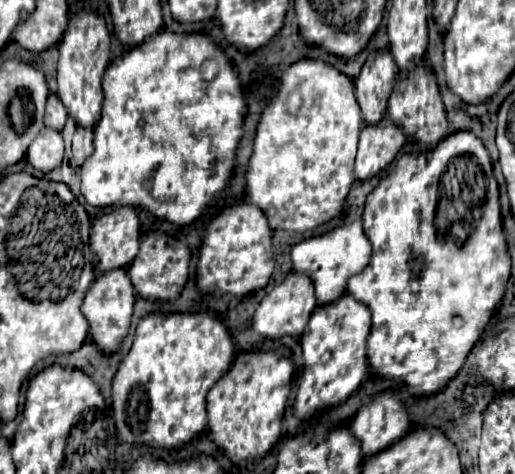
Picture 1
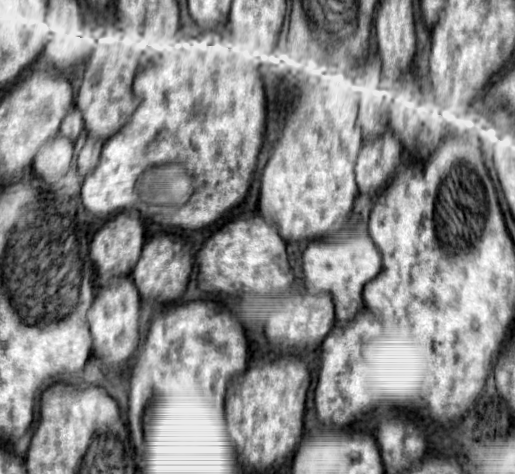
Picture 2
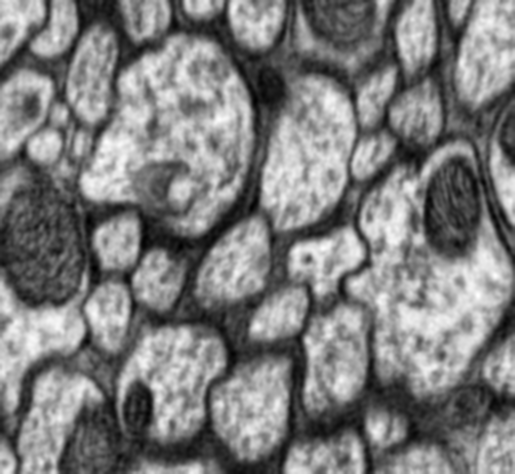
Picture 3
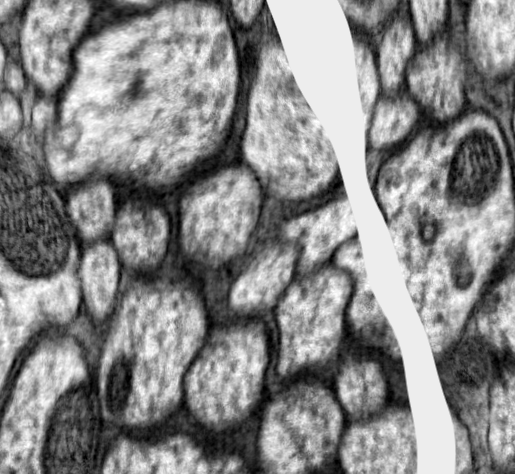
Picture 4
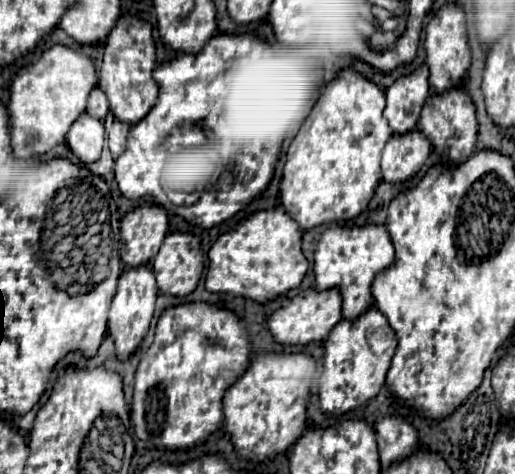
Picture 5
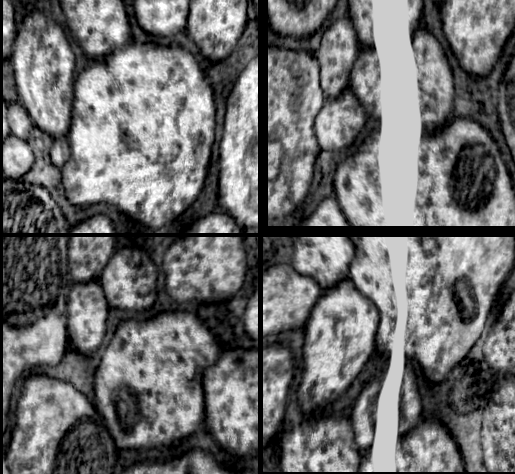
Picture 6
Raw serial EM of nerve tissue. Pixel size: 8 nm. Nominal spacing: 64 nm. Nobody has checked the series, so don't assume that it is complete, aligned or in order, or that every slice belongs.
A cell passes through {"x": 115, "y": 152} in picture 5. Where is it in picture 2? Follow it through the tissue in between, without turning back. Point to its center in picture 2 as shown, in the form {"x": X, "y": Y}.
{"x": 89, "y": 159}

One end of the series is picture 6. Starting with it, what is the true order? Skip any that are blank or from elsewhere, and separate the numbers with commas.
6, 4, 1, 3, 2, 5

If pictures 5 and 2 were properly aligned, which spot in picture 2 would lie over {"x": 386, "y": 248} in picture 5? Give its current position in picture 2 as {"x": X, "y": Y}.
{"x": 371, "y": 260}

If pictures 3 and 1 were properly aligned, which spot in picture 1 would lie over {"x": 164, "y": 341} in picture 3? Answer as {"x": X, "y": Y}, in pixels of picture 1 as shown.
{"x": 167, "y": 340}

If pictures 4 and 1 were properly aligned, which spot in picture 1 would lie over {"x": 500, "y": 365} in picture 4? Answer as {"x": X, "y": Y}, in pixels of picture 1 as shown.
{"x": 496, "y": 388}

